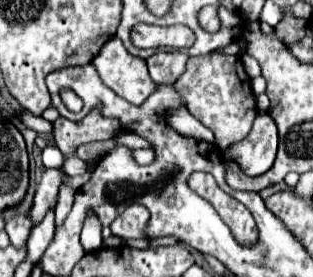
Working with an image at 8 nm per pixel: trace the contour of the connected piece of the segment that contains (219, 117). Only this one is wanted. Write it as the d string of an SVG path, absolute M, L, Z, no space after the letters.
M209 53L205 57L191 57L187 71L175 81L175 91L187 103L189 113L199 119L215 135L215 147L221 151L231 143L245 139L257 117L257 103L251 91L251 81L237 55Z

